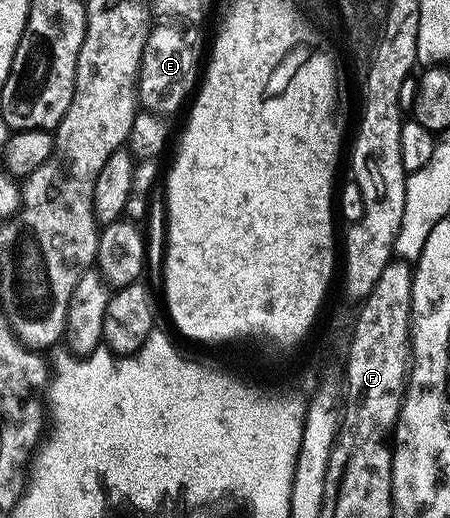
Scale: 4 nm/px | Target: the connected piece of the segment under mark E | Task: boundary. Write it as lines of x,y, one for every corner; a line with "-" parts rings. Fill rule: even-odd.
152,26
149,37
145,41
145,53
139,66
138,102
146,110
164,117
171,117
171,114
183,102
185,102
184,104
188,102
189,96
196,86
195,58
198,55
198,49
191,44
190,37
181,28

